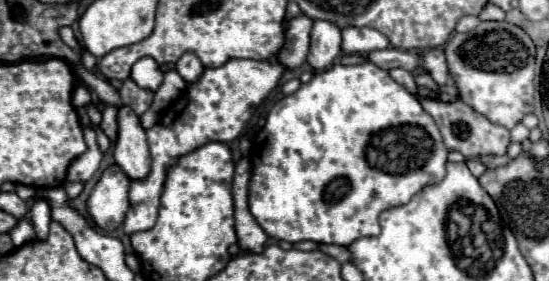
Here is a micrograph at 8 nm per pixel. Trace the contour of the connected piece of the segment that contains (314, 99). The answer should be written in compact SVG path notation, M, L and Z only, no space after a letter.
M369 61L361 63L361 65L333 65L331 69L327 69L323 73L315 73L309 83L301 85L293 95L283 97L269 111L267 123L255 137L255 143L253 143L253 149L249 155L251 165L253 165L253 175L251 175L251 183L249 183L251 215L255 217L259 227L273 239L283 239L289 243L311 239L315 243L333 243L333 245L349 247L355 239L377 235L381 231L379 221L377 221L381 211L409 203L411 197L415 193L419 193L423 187L427 187L431 183L439 183L439 179L443 179L443 175L445 175L447 155L449 155L449 151L441 139L441 133L439 133L433 117L429 113L425 113L423 107L419 105L419 101L405 87L395 83L387 71L383 71L381 67L375 67Z

